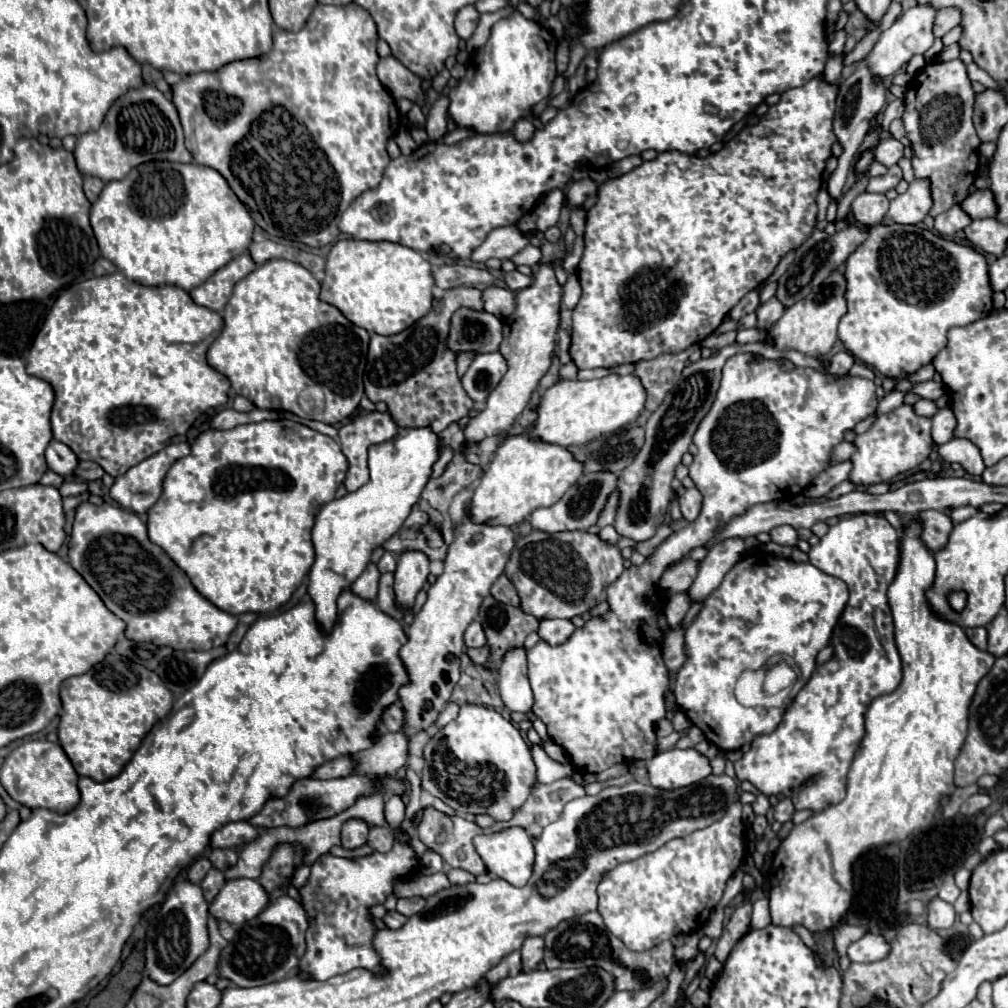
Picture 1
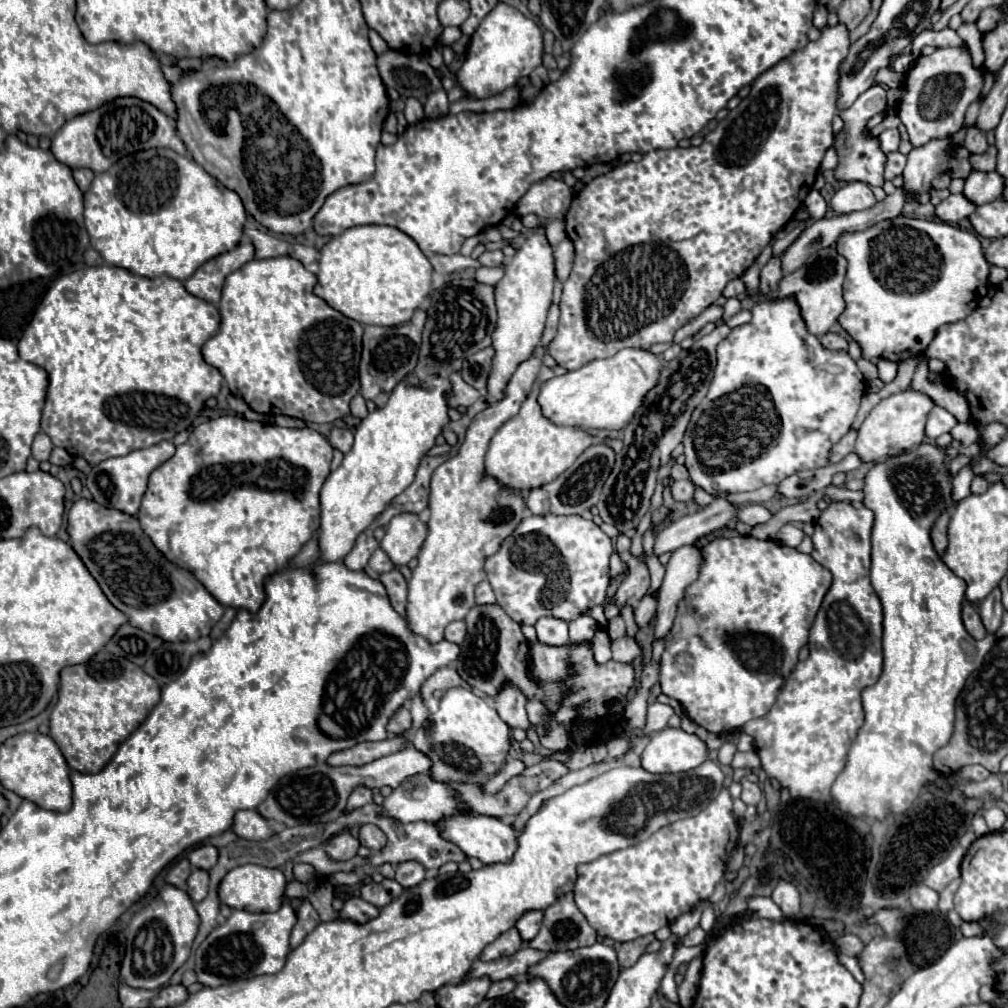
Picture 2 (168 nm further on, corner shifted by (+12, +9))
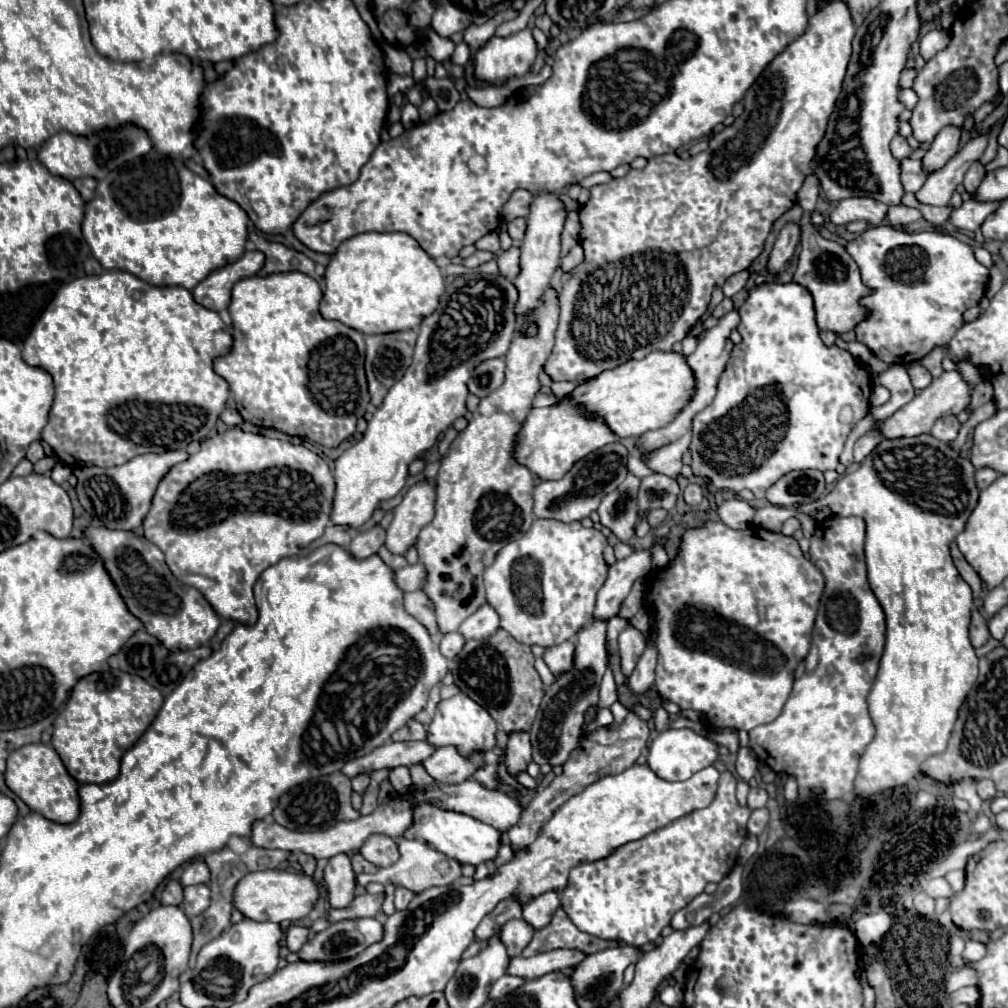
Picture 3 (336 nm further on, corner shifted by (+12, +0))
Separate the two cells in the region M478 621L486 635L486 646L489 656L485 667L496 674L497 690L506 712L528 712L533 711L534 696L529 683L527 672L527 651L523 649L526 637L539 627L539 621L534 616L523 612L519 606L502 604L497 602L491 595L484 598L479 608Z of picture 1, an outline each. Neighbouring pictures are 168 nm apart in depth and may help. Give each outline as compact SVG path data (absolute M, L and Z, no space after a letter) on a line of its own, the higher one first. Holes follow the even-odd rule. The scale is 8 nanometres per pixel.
M491 595L480 605L478 621L484 629L489 649L485 667L495 674L499 672L506 654L523 648L526 637L539 627L534 616L526 614L519 606L497 602Z
M523 648L510 650L496 674L497 690L506 712L533 711L534 696L527 672L527 651Z

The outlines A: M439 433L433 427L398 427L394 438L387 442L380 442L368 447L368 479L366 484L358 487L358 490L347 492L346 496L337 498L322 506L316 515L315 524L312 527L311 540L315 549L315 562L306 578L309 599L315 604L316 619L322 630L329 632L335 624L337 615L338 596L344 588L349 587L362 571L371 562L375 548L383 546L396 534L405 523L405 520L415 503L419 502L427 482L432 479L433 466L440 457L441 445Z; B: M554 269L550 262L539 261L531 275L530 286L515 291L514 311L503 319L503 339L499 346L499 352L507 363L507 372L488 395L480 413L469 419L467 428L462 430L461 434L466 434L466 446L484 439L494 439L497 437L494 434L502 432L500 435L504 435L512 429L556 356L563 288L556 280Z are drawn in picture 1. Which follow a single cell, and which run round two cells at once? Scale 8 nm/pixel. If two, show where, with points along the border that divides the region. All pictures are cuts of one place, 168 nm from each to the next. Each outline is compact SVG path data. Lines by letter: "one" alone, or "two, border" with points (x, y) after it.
A: one
B: one

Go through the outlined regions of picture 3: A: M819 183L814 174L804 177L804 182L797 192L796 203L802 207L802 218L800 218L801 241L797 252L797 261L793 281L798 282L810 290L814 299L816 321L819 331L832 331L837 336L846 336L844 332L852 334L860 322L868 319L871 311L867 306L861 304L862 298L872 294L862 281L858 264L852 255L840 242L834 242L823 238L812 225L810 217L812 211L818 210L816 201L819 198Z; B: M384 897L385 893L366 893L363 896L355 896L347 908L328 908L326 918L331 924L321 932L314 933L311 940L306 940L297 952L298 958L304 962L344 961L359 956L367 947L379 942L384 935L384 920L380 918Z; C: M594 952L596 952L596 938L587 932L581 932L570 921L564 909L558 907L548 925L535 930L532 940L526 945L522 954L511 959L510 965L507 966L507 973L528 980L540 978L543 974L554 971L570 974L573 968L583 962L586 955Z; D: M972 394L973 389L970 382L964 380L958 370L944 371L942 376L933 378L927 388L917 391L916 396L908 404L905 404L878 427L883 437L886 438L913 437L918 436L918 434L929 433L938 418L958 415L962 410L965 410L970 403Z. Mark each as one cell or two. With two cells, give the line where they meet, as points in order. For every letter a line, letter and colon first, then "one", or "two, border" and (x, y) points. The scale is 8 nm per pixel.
A: one
B: two, border (379, 917), (365, 916), (354, 919), (342, 919), (331, 924)
C: two, border (586, 954), (580, 949), (564, 947), (541, 951), (527, 957), (520, 955)
D: one

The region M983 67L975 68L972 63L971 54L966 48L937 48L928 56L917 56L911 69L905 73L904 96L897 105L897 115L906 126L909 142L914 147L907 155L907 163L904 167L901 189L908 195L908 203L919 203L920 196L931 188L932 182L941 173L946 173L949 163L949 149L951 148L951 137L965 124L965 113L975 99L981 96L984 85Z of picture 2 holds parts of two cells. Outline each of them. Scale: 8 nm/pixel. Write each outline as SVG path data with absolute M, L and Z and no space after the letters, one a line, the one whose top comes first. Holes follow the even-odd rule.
M937 48L935 52L928 56L917 56L911 69L905 73L904 96L897 105L897 115L906 126L909 142L912 147L922 147L935 139L951 138L964 124L965 113L975 99L981 96L984 85L983 67L975 68L972 63L971 54L966 48Z
M951 138L935 139L908 153L901 185L908 195L908 203L919 203L920 196L931 188L934 179L946 173L951 144Z

